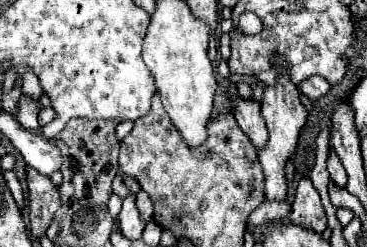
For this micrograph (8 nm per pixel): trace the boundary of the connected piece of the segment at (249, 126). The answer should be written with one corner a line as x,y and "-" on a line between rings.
227,90
227,108
233,112
239,128
251,138
251,142
255,142
255,148
263,146
267,130
261,118
261,104
241,98
235,90

